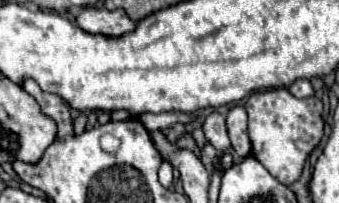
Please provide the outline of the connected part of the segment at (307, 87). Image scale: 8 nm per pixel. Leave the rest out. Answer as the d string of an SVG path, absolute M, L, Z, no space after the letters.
M298 79L298 81L294 81L294 83L288 87L288 91L290 91L294 97L310 97L310 95L314 93L314 89L312 89L312 85L310 85L308 79Z

